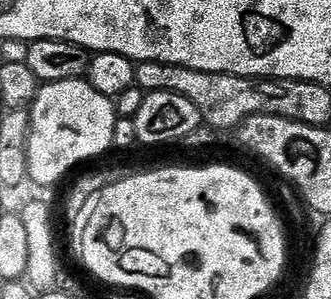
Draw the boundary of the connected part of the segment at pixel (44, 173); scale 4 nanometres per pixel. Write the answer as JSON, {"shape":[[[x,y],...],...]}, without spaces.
{"shape":[[[85,78],[39,86],[29,113],[28,179],[38,187],[56,186],[73,167],[89,159],[98,159],[106,150],[114,147],[114,130],[120,118],[115,100],[96,93]]]}

